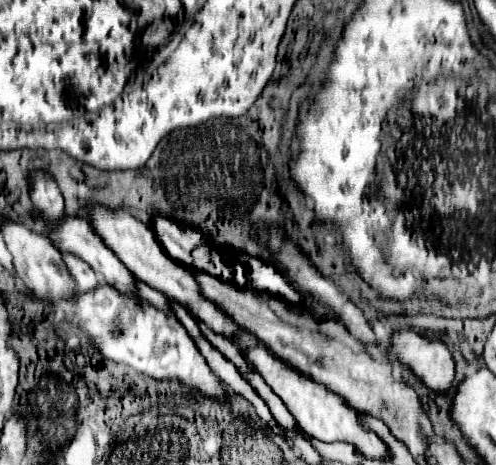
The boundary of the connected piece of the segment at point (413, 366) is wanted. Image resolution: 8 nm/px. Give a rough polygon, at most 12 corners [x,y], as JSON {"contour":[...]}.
{"contour":[[393,333],[389,353],[429,391],[447,393],[455,361],[443,341]]}

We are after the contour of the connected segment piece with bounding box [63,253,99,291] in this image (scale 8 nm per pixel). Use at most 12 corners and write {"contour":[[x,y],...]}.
{"contour":[[65,253],[65,267],[77,291],[99,285],[99,277],[79,257]]}

